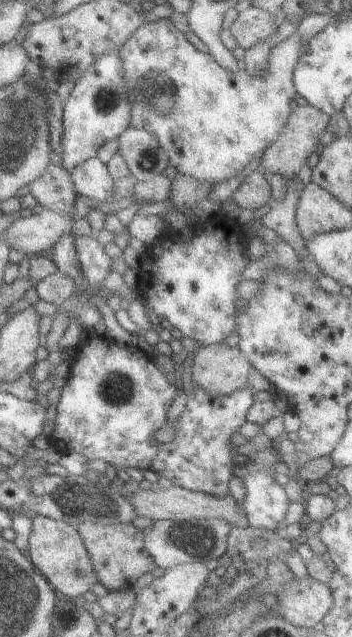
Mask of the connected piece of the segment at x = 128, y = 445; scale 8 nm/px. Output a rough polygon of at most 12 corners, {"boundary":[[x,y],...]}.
{"boundary":[[99,330],[68,360],[60,453],[149,468],[179,394]]}

